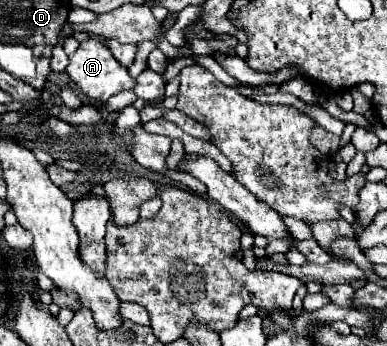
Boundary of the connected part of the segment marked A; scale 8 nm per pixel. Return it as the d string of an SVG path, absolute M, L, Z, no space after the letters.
M90 36L88 40L80 42L80 48L70 56L70 64L66 66L66 72L70 76L70 82L74 82L82 94L86 94L90 100L104 104L110 96L122 92L122 90L132 90L134 88L134 78L130 76L128 68L124 68L116 58L110 54L110 48L104 44L104 40Z

